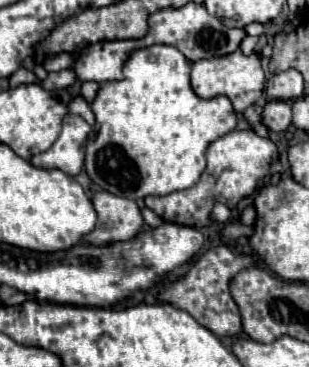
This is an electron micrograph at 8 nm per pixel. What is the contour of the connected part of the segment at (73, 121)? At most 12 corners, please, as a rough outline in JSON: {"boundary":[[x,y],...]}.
{"boundary":[[81,96],[69,104],[63,130],[39,168],[81,174],[95,118]]}

